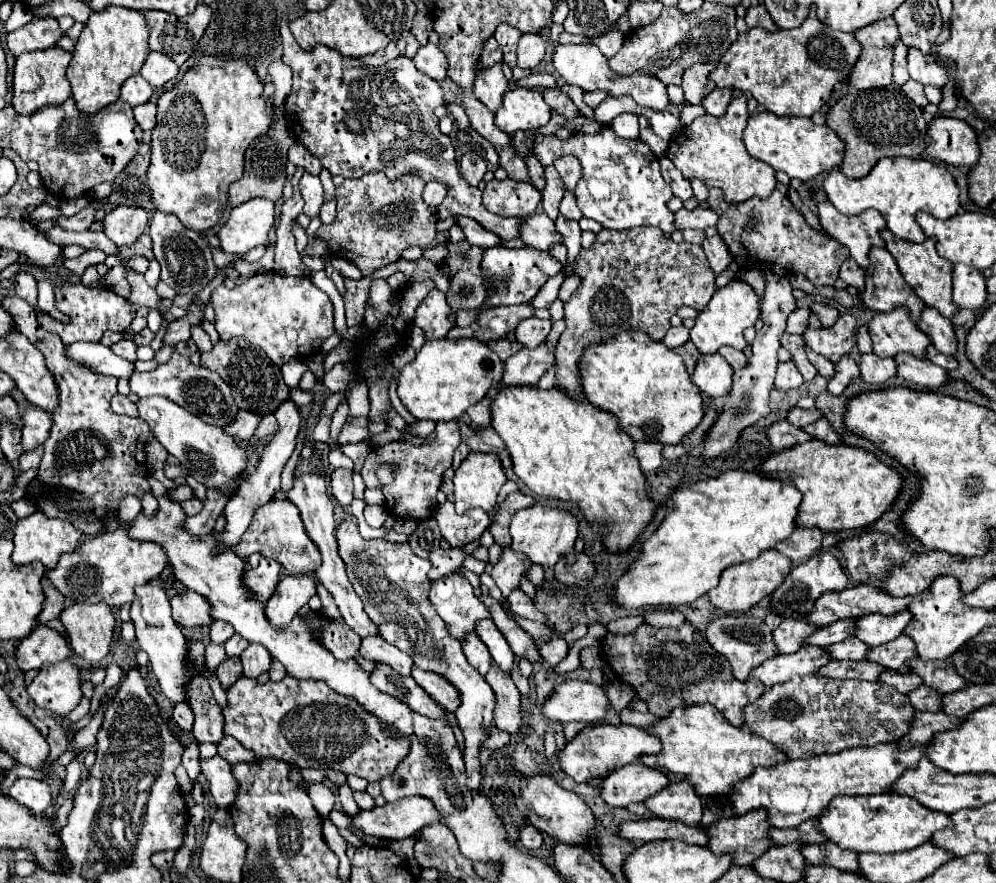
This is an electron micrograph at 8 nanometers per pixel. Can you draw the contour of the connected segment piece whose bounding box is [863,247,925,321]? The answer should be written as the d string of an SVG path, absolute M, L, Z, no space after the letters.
M873 247L869 253L871 265L867 269L863 303L873 311L893 311L895 307L903 305L911 311L913 321L919 321L925 303L915 295L911 285L903 279L895 259L887 249Z

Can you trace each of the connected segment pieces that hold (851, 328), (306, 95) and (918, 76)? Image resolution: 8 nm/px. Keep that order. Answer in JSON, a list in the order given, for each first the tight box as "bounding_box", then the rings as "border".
[{"bounding_box":[803,313,857,363],"border":[[[845,313],[837,319],[835,327],[807,329],[803,339],[813,353],[827,357],[831,363],[837,363],[841,355],[851,353],[855,345],[855,333],[857,333],[857,321],[853,315]]]},{"bounding_box":[281,23,521,241],"border":[[[283,23],[281,27],[281,39],[283,59],[287,65],[293,67],[293,91],[283,105],[285,119],[289,121],[295,139],[299,139],[331,175],[359,179],[359,175],[371,171],[385,171],[389,181],[397,181],[403,175],[419,175],[423,181],[439,181],[447,187],[447,197],[437,207],[437,220],[445,220],[451,215],[465,215],[481,223],[485,229],[497,233],[505,241],[519,237],[517,229],[521,219],[489,213],[483,207],[481,191],[471,189],[459,175],[453,141],[449,135],[443,135],[439,131],[439,119],[435,117],[435,109],[439,105],[445,105],[443,89],[439,83],[423,75],[411,59],[401,55],[381,67],[369,67],[357,59],[341,59],[337,51],[325,45],[315,45],[311,51],[303,51],[291,35],[287,23]]]},{"bounding_box":[907,49,947,87],"border":[[[909,49],[907,55],[907,69],[911,79],[923,83],[923,85],[935,85],[935,87],[943,87],[947,83],[947,75],[945,71],[935,63],[935,59],[931,55],[925,55],[917,49]]]}]

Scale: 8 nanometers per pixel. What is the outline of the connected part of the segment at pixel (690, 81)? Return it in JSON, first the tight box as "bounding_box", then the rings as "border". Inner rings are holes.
{"bounding_box":[683,65,715,105],"border":[[[695,65],[689,67],[683,73],[683,91],[685,91],[685,101],[689,105],[701,105],[705,95],[713,89],[713,85],[709,85],[709,73],[715,69],[715,65]]]}

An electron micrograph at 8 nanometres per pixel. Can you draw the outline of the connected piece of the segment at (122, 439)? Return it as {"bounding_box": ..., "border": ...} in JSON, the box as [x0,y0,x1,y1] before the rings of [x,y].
{"bounding_box":[1,295,155,519],"border":[[[9,295],[1,301],[7,311],[15,315],[17,329],[45,355],[47,369],[59,383],[59,407],[53,413],[53,429],[43,445],[43,465],[39,465],[35,479],[43,487],[65,487],[85,495],[95,503],[95,515],[99,519],[107,517],[109,507],[117,511],[121,499],[127,495],[143,499],[145,493],[151,493],[147,481],[147,443],[155,437],[143,419],[123,417],[111,411],[109,401],[117,393],[117,379],[101,375],[67,357],[67,345],[61,341],[61,337],[43,329],[33,307],[21,297]]]}

